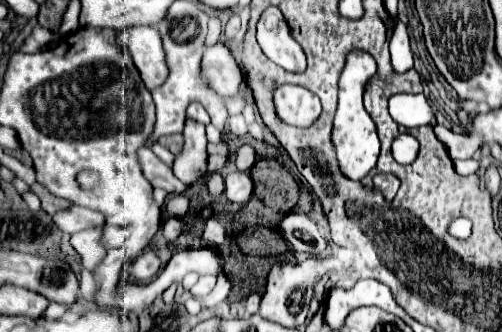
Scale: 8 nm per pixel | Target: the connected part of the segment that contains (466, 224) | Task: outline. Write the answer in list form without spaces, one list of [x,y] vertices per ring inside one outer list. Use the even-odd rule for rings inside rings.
[[[456,219],[456,223],[450,225],[452,227],[452,235],[454,237],[470,237],[470,229],[472,229],[472,223],[468,219]]]

